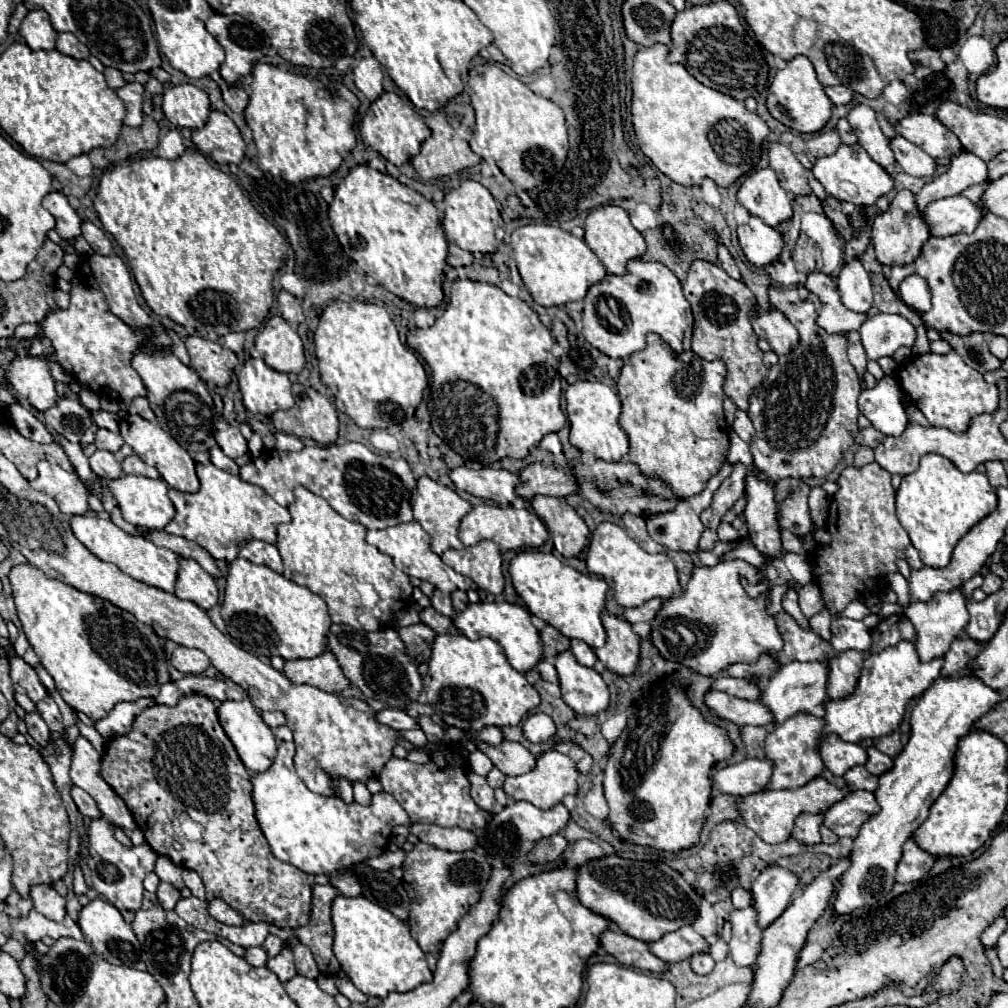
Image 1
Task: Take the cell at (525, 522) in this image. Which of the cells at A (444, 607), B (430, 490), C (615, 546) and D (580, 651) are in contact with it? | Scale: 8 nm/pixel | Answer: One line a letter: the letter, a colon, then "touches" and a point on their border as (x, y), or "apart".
A: apart
B: touches (459, 525)
C: apart
D: apart

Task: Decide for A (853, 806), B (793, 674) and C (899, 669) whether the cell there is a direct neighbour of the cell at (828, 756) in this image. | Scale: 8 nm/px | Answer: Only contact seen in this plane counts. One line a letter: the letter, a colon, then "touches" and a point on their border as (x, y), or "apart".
A: apart
B: apart
C: touches (847, 741)

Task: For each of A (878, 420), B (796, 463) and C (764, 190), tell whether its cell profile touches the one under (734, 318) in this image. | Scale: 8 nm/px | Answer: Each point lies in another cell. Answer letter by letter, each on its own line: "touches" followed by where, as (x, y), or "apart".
A: apart
B: touches (753, 389)
C: apart

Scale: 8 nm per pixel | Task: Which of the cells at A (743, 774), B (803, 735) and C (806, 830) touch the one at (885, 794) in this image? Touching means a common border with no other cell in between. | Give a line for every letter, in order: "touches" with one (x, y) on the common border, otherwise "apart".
A: apart
B: apart
C: apart

